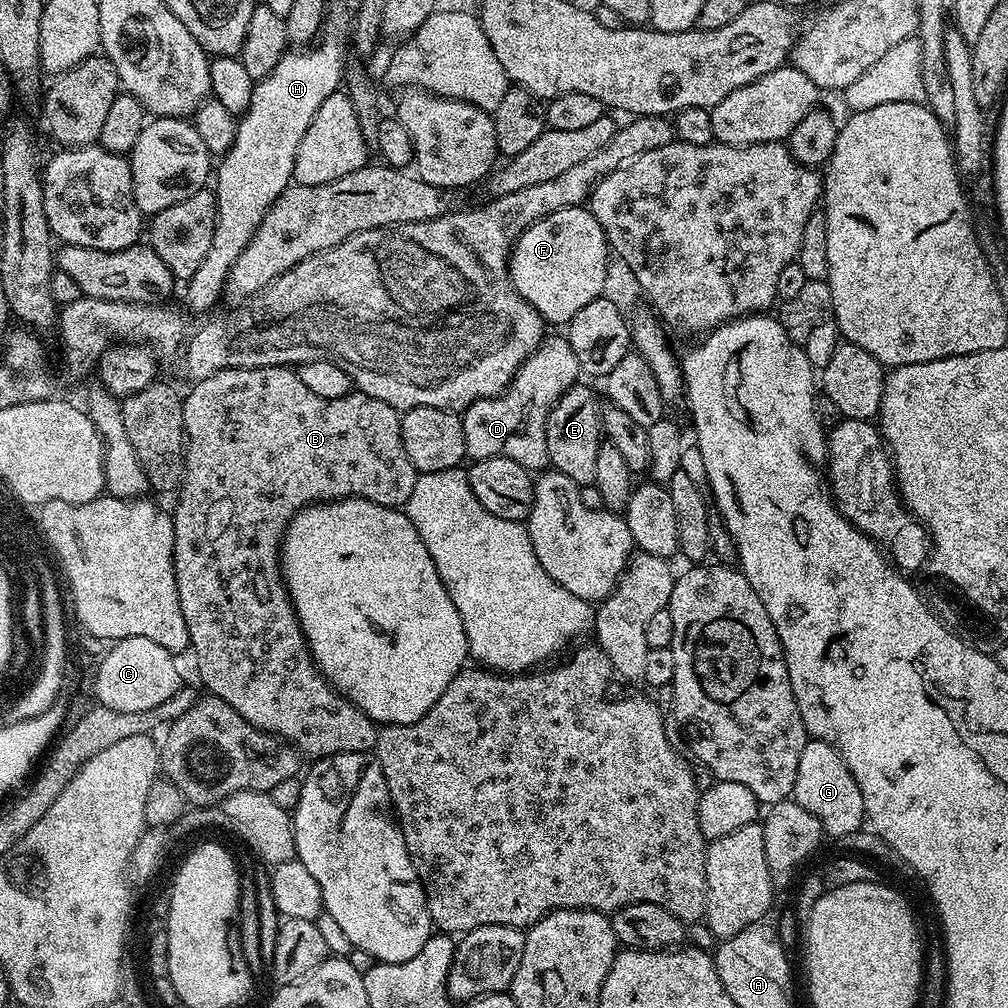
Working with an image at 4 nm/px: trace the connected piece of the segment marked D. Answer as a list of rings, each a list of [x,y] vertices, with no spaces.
[[[549,335],[522,362],[522,366],[499,396],[474,402],[462,413],[466,453],[472,460],[505,456],[536,474],[549,467],[546,422],[558,398],[581,379],[580,363],[574,358],[567,335]]]

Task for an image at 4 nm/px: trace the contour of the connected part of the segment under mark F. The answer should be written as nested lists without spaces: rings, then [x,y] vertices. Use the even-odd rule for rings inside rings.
[[[587,207],[563,208],[557,212],[551,212],[541,220],[535,220],[526,231],[521,234],[512,245],[512,251],[508,257],[508,279],[511,280],[514,290],[549,325],[560,324],[567,326],[586,306],[586,302],[594,302],[605,291],[604,279],[608,276],[608,256],[610,249],[608,240],[604,237],[602,226],[594,218],[594,214]]]

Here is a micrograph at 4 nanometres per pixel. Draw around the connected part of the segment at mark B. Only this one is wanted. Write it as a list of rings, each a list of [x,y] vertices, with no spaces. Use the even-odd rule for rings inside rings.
[[[288,366],[278,368],[223,368],[221,372],[210,372],[199,377],[200,380],[184,401],[184,476],[180,479],[176,512],[171,513],[174,526],[174,550],[172,561],[178,582],[178,602],[182,606],[182,618],[186,618],[186,630],[190,641],[191,655],[196,655],[196,664],[200,667],[200,680],[208,687],[207,691],[220,700],[224,700],[246,722],[255,728],[261,728],[272,736],[293,745],[297,752],[305,757],[319,758],[333,756],[343,752],[371,753],[376,746],[378,726],[362,710],[341,696],[320,674],[319,668],[312,660],[312,652],[288,596],[288,588],[284,585],[284,575],[280,573],[280,545],[288,522],[293,520],[297,512],[309,504],[319,504],[330,500],[344,500],[347,496],[366,498],[370,502],[378,502],[382,506],[400,508],[407,505],[414,482],[417,478],[416,467],[406,454],[406,446],[402,442],[400,429],[401,413],[378,398],[370,398],[362,391],[353,390],[342,398],[318,398],[302,382],[299,371]]]

